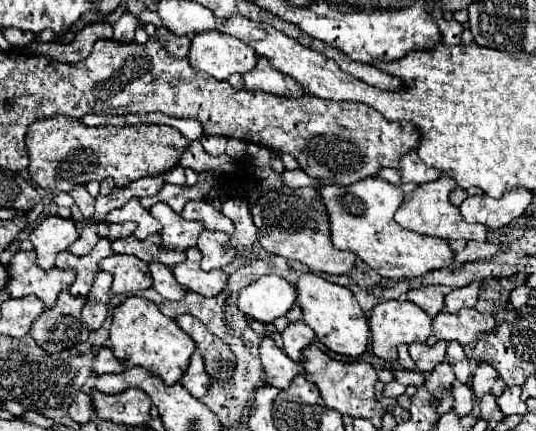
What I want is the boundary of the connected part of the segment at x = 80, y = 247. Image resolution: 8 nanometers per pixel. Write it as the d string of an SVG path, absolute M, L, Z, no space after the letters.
M92 223L92 225L86 225L78 237L78 241L74 241L68 251L74 253L74 255L88 255L92 251L92 247L96 245L96 239L100 237L110 237L110 231L112 231L112 225L110 223Z

